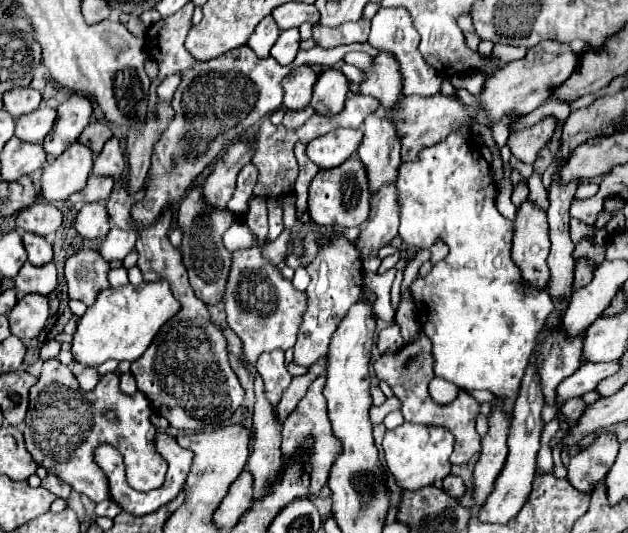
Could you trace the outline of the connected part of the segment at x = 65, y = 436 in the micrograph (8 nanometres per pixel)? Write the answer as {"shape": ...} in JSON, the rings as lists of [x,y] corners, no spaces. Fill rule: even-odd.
{"shape":[[[53,358],[53,360],[43,362],[41,378],[37,380],[37,384],[33,386],[33,390],[29,394],[29,412],[25,418],[25,444],[27,444],[29,454],[35,458],[35,462],[39,466],[43,466],[47,470],[57,468],[57,472],[49,472],[49,474],[55,474],[63,482],[71,484],[71,488],[75,492],[89,496],[93,502],[103,502],[109,498],[109,484],[107,484],[107,476],[103,474],[103,470],[97,466],[97,462],[93,458],[93,450],[97,444],[109,442],[125,456],[127,484],[137,492],[149,492],[163,484],[165,472],[167,472],[167,462],[161,458],[161,454],[157,454],[157,450],[153,446],[153,436],[155,436],[157,428],[151,424],[149,416],[151,416],[151,410],[149,410],[149,400],[145,398],[145,394],[141,394],[141,392],[135,392],[133,396],[123,394],[119,390],[119,376],[115,372],[101,376],[95,390],[81,392],[73,372],[65,364],[61,364],[57,358]],[[107,408],[117,412],[117,420],[109,422],[101,416],[101,412]]]}

